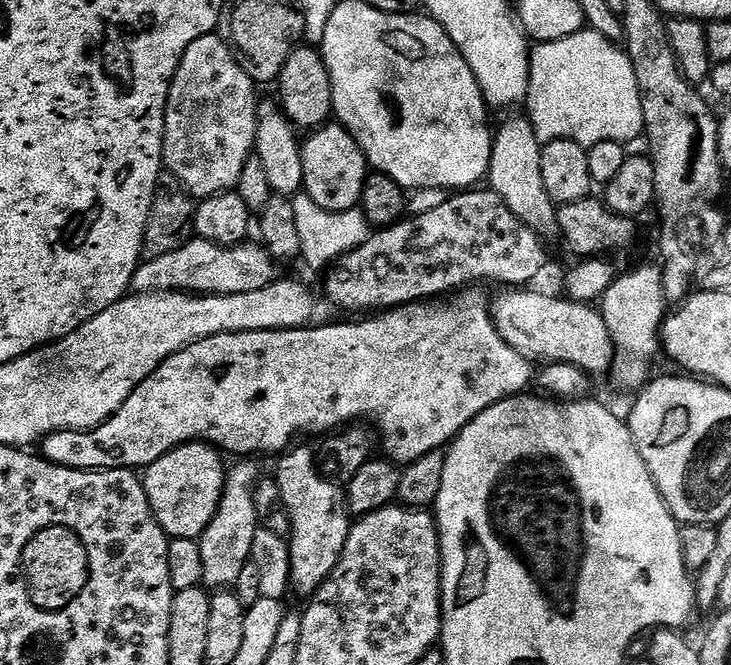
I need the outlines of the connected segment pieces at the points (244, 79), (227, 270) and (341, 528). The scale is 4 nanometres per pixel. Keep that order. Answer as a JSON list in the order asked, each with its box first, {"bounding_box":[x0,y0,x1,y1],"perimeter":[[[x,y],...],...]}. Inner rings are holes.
[{"bounding_box":[164,34,258,198],"perimeter":[[[219,34],[203,36],[194,42],[190,42],[188,49],[180,55],[180,65],[172,79],[172,85],[168,91],[166,110],[164,111],[164,168],[176,175],[178,182],[182,182],[184,189],[194,198],[207,198],[233,191],[238,178],[242,178],[242,166],[246,166],[246,162],[254,155],[256,147],[256,106],[258,103],[256,91],[258,91],[257,85],[246,74],[246,70],[242,70],[242,66],[238,66],[234,54],[224,44],[224,39]]]},{"bounding_box":[132,238,277,296],"perimeter":[[[193,238],[178,250],[162,254],[162,258],[144,260],[132,276],[132,288],[136,292],[186,292],[209,296],[250,294],[250,290],[262,290],[270,286],[277,279],[276,268],[277,261],[259,243],[225,246]]]},{"bounding_box":[274,446,350,598],"perimeter":[[[292,446],[279,457],[276,464],[276,473],[274,479],[278,490],[280,491],[280,501],[290,518],[292,531],[288,540],[288,549],[290,550],[290,574],[292,582],[290,585],[293,593],[311,598],[315,596],[316,591],[330,578],[334,566],[338,566],[342,550],[346,546],[346,538],[350,527],[350,513],[348,510],[348,498],[343,487],[335,484],[335,479],[327,480],[322,473],[316,469],[316,456],[308,448],[296,448]]]}]

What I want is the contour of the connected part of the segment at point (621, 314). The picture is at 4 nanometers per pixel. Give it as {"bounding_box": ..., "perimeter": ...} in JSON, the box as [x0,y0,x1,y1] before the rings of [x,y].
{"bounding_box":[602,263,666,394],"perimeter":[[[659,263],[640,264],[637,268],[632,268],[629,272],[621,271],[612,285],[606,289],[602,297],[602,315],[606,322],[606,330],[610,330],[610,338],[616,347],[616,359],[612,361],[610,376],[616,379],[616,384],[620,388],[625,388],[631,394],[639,393],[645,384],[649,383],[652,372],[652,359],[662,348],[660,330],[664,327],[664,317],[666,315],[666,301],[664,298],[664,287],[662,286],[662,268]]]}

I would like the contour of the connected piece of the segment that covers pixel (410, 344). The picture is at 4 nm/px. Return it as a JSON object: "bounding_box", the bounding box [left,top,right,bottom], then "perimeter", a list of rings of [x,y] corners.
{"bounding_box":[42,286,534,470],"perimeter":[[[469,286],[463,290],[457,291],[455,294],[449,295],[447,299],[443,302],[417,302],[414,304],[401,304],[398,308],[393,308],[391,310],[381,311],[379,314],[369,315],[367,318],[356,318],[353,324],[336,324],[337,322],[329,322],[327,324],[322,324],[319,326],[309,326],[307,328],[281,328],[275,332],[223,332],[217,336],[211,336],[205,340],[197,340],[195,344],[189,344],[187,348],[183,348],[182,351],[176,352],[169,360],[162,362],[158,366],[158,370],[154,370],[154,374],[150,374],[150,378],[146,378],[141,382],[136,389],[134,394],[130,394],[130,398],[127,402],[122,405],[116,411],[111,418],[104,421],[103,424],[98,425],[96,428],[89,428],[87,430],[69,430],[67,432],[55,432],[49,436],[45,436],[42,441],[42,455],[45,460],[50,461],[52,464],[61,464],[67,468],[83,468],[85,470],[99,470],[101,468],[130,468],[133,470],[143,470],[148,467],[149,464],[158,462],[158,458],[162,458],[170,450],[180,447],[182,444],[189,442],[203,442],[205,444],[211,444],[217,449],[223,450],[225,453],[233,452],[233,457],[236,458],[248,458],[253,454],[260,454],[256,452],[276,452],[275,454],[280,454],[285,451],[293,443],[292,440],[295,436],[304,436],[307,432],[328,432],[331,433],[333,430],[339,429],[341,426],[347,426],[353,422],[368,422],[368,419],[372,419],[376,423],[375,431],[378,433],[378,444],[384,447],[383,455],[387,459],[391,460],[392,463],[398,465],[409,464],[414,462],[414,458],[422,458],[422,454],[430,454],[431,452],[439,452],[445,446],[451,445],[452,441],[459,436],[462,429],[468,425],[468,423],[473,420],[478,414],[485,412],[490,406],[494,406],[498,402],[508,399],[509,396],[519,396],[525,391],[524,388],[528,383],[533,383],[534,380],[534,364],[533,361],[527,360],[522,354],[518,354],[518,350],[514,350],[514,346],[510,346],[503,340],[503,338],[498,334],[496,329],[496,323],[492,320],[492,309],[490,307],[489,297],[484,297],[482,293],[479,292],[479,287]]]}

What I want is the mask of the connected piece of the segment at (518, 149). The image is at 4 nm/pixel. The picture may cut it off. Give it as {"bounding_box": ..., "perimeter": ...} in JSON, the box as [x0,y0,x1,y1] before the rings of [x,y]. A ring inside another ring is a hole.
{"bounding_box":[486,115,560,238],"perimeter":[[[527,115],[512,116],[505,122],[501,128],[495,129],[492,137],[492,157],[490,158],[490,166],[486,177],[491,191],[498,194],[498,198],[502,198],[502,202],[506,202],[506,206],[510,206],[510,214],[514,214],[514,218],[518,218],[526,226],[530,226],[530,230],[534,230],[541,238],[549,238],[548,236],[556,236],[560,231],[558,226],[558,218],[556,217],[556,209],[558,205],[552,201],[550,194],[546,194],[546,185],[542,182],[542,154],[540,153],[542,145],[539,138],[534,134],[534,126]]]}

